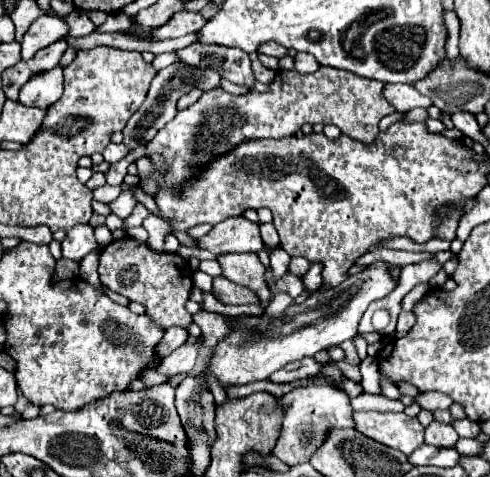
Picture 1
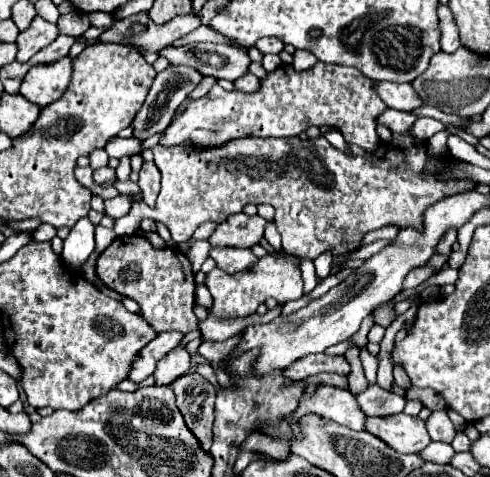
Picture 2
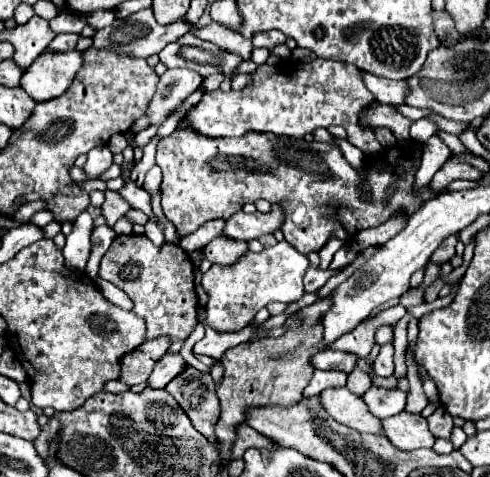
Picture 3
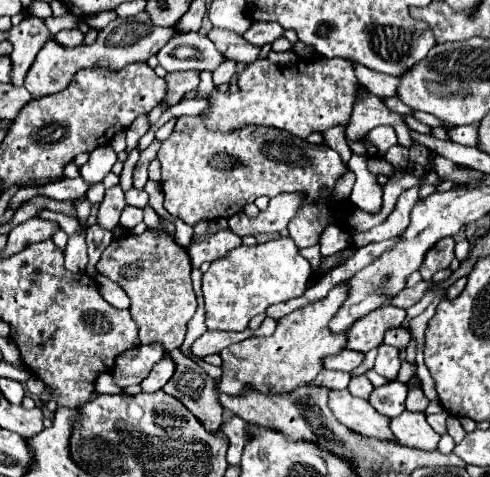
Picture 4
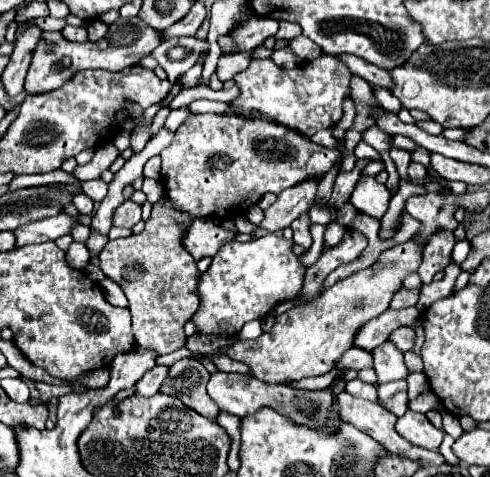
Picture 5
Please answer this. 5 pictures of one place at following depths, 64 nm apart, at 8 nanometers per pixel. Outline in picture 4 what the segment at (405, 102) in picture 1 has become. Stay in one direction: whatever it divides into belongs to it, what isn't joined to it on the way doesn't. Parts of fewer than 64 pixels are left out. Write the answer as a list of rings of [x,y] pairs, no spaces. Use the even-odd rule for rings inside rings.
[[[354,62],[354,72],[356,78],[362,86],[366,86],[372,94],[376,94],[378,98],[388,98],[388,96],[396,96],[396,88],[398,88],[398,78],[364,68],[362,64]]]

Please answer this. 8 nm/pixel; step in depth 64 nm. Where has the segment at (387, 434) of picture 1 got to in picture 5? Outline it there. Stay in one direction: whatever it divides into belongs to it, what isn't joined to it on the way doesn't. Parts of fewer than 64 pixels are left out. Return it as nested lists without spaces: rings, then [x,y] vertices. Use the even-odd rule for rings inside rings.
[[[406,410],[406,414],[398,418],[396,430],[414,446],[422,446],[428,450],[438,450],[444,438],[444,430],[434,428],[424,414],[414,410]]]

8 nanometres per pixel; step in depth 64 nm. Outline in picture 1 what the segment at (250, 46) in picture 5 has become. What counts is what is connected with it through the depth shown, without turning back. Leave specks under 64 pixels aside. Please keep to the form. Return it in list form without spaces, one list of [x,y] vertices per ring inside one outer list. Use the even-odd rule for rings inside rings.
[[[264,42],[264,44],[260,44],[258,52],[260,52],[260,54],[268,54],[268,56],[276,56],[276,58],[286,56],[286,48],[282,48],[282,46],[276,44],[276,42]]]

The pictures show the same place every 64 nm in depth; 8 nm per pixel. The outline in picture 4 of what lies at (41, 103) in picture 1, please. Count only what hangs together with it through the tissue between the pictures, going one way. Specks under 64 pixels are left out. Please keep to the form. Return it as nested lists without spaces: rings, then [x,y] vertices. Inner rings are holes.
[[[140,12],[138,16],[132,18],[116,18],[114,22],[110,22],[110,26],[106,26],[104,30],[100,30],[98,40],[92,46],[80,44],[74,48],[66,48],[62,44],[58,44],[54,38],[50,38],[38,52],[32,68],[26,74],[24,79],[24,87],[34,96],[34,98],[42,98],[46,94],[54,94],[64,90],[70,80],[74,78],[74,74],[82,68],[124,68],[128,64],[134,62],[142,62],[148,60],[152,54],[156,54],[176,32],[172,32],[172,28],[158,28],[150,22],[150,18],[146,16],[146,12]]]

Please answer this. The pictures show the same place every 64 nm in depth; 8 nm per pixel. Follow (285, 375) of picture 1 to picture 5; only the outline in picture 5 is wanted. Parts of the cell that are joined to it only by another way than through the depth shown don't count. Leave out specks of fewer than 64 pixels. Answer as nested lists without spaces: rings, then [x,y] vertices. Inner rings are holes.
[[[350,348],[346,354],[344,354],[344,360],[340,360],[338,368],[344,368],[344,370],[362,370],[362,368],[372,368],[372,354],[368,350],[362,350],[362,348]]]

